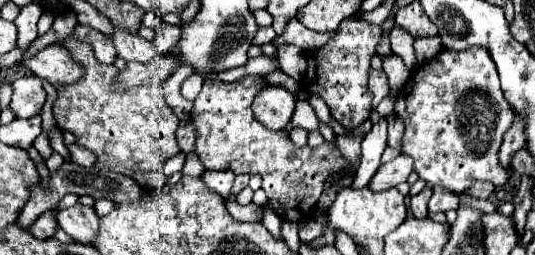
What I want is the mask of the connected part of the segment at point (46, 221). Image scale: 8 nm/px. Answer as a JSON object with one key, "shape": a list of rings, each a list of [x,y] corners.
{"shape":[[[48,211],[48,213],[42,213],[42,215],[36,219],[36,223],[30,227],[30,233],[32,233],[36,239],[48,239],[48,237],[54,235],[56,227],[58,227],[58,223],[56,223],[54,215]]]}

